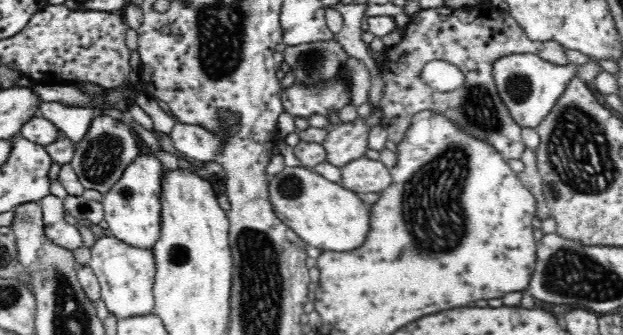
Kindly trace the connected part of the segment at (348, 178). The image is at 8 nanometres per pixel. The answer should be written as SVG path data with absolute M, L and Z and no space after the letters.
M362 157L342 169L341 186L357 194L379 194L390 184L392 184L390 171L380 160Z

